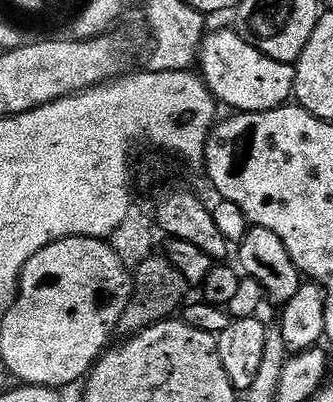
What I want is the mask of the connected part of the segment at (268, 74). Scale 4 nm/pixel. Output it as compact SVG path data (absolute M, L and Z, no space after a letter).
M234 28L208 32L203 38L197 62L203 82L220 106L228 105L231 111L260 113L288 104L295 92L294 64L286 65L277 59L269 59L257 47L253 47Z

